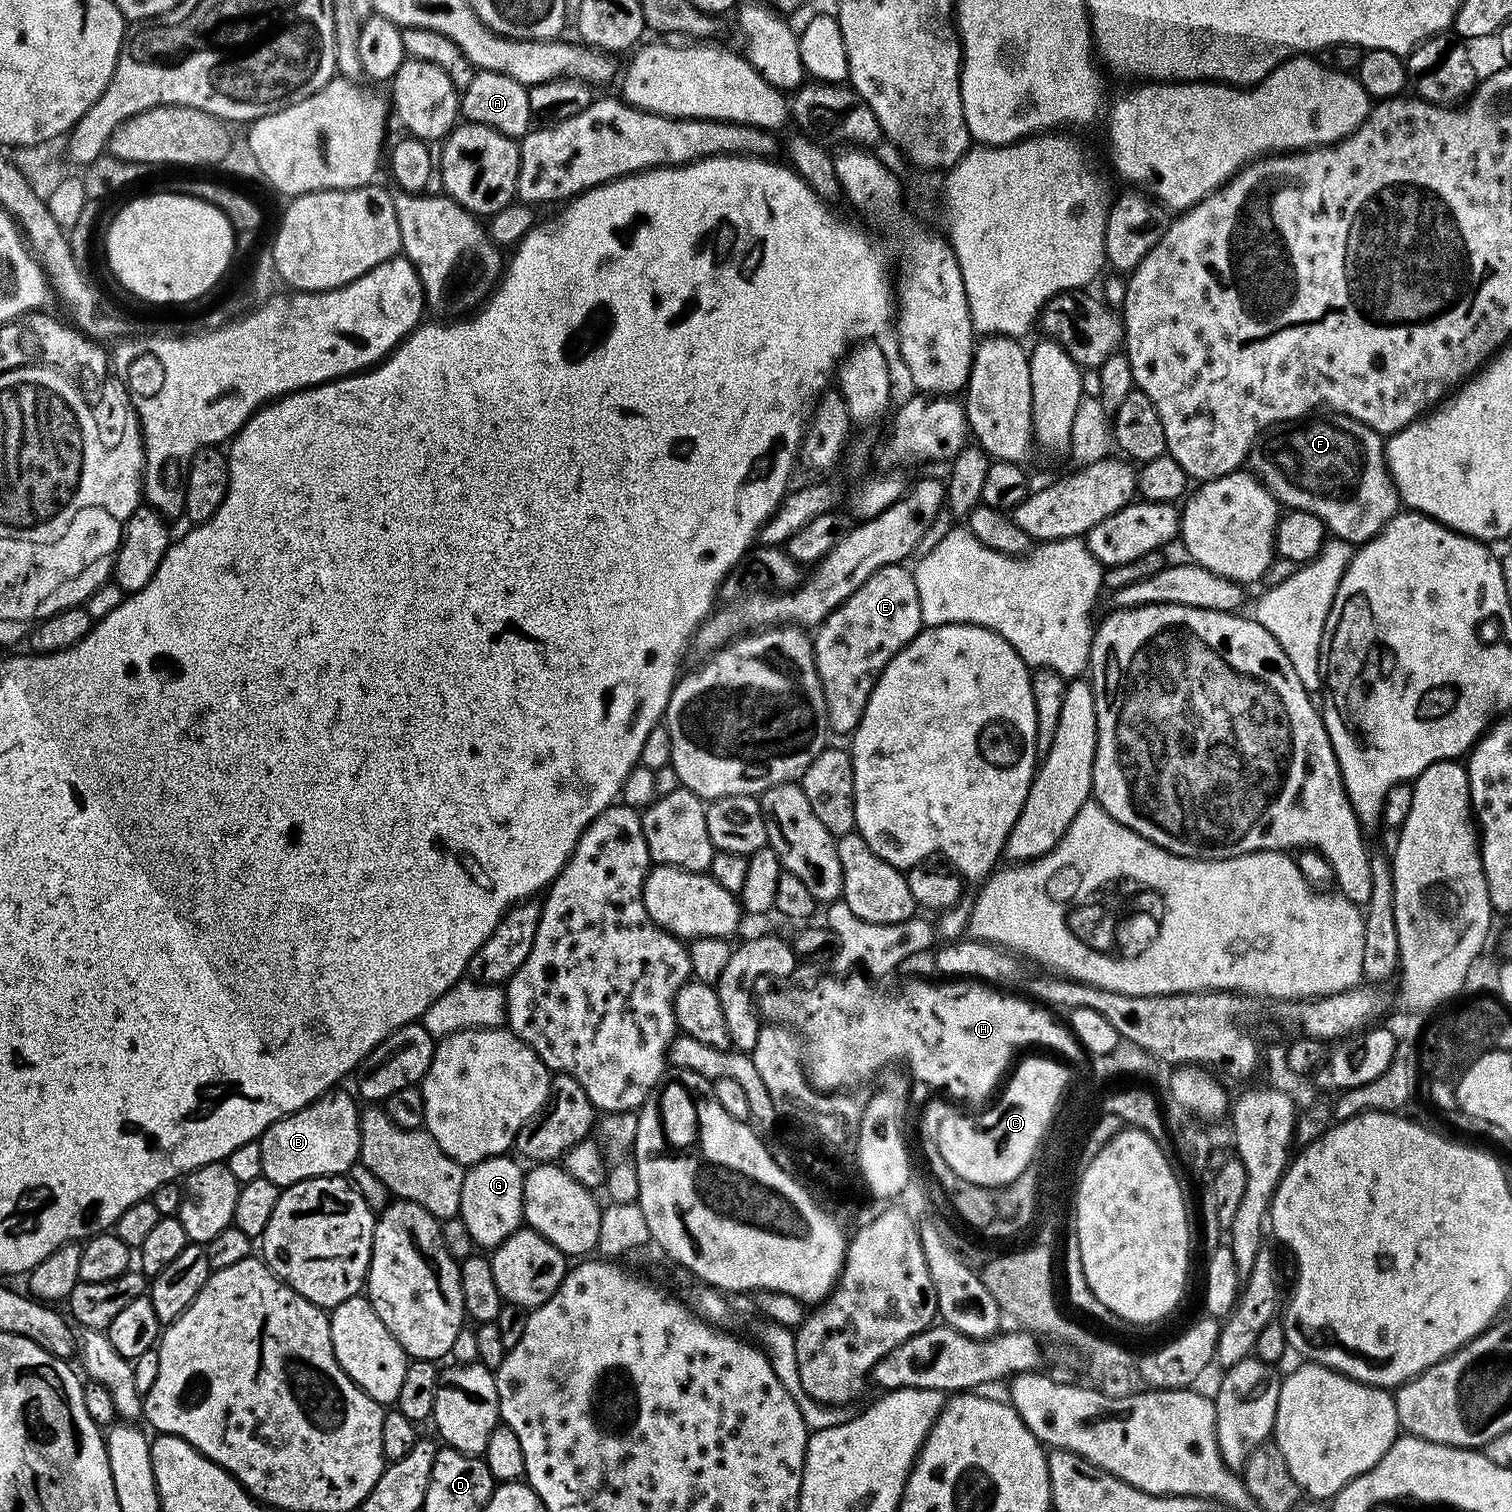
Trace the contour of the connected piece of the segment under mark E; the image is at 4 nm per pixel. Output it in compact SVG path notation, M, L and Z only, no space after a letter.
M891 564L878 570L866 578L866 582L862 582L862 586L858 586L858 590L854 590L854 594L850 594L850 598L846 598L846 602L835 608L815 629L812 653L826 698L828 726L835 735L837 732L847 737L856 731L882 670L892 661L894 654L901 652L925 627L922 622L922 606L918 602L918 586L912 574L913 569L904 564Z

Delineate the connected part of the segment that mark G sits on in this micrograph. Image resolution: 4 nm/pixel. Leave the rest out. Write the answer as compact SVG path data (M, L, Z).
M505 1154L502 1156L492 1156L488 1160L483 1160L477 1164L471 1165L464 1173L464 1181L462 1182L462 1202L460 1203L460 1220L466 1222L466 1226L470 1230L470 1238L474 1238L474 1242L481 1249L484 1250L494 1250L499 1246L506 1238L510 1238L516 1232L519 1232L522 1225L524 1224L524 1174L525 1169L523 1167L519 1168L514 1161L511 1160L511 1155Z

